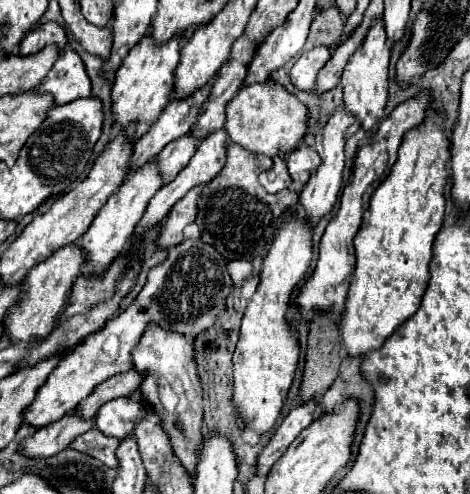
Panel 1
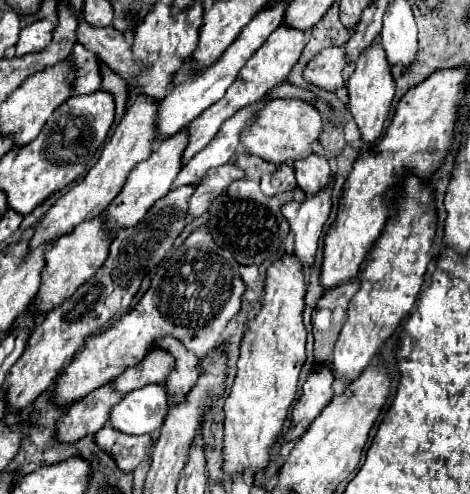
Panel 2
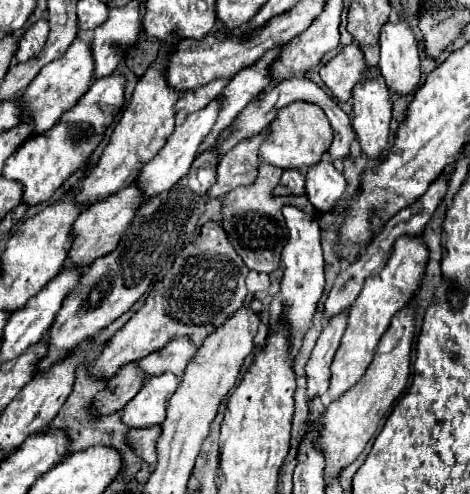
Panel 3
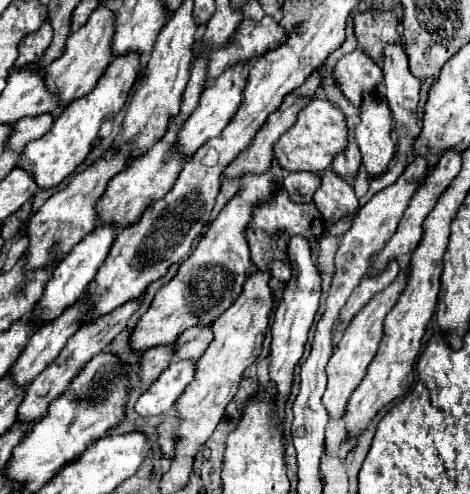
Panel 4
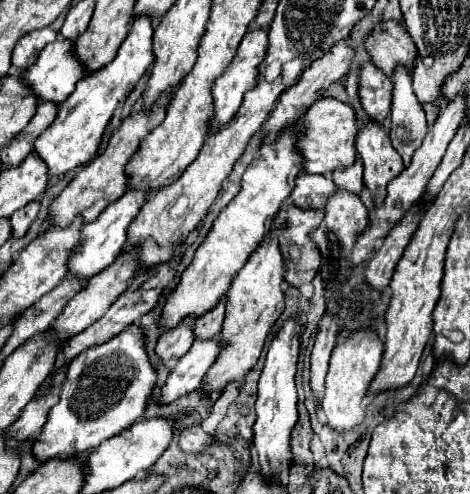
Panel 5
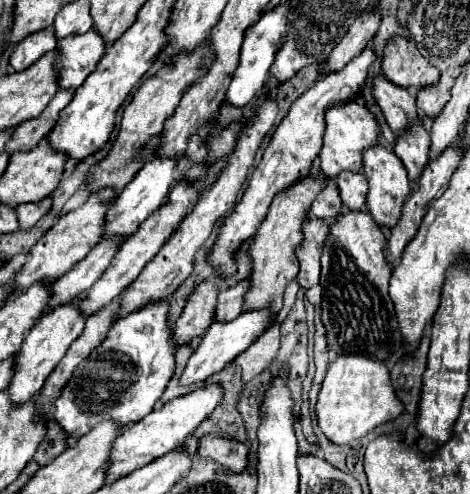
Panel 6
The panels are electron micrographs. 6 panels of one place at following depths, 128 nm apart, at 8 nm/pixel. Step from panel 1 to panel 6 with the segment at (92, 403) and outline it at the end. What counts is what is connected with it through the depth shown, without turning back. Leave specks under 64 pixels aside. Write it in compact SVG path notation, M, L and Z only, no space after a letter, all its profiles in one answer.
M250 278L238 282L234 288L228 288L224 292L220 292L218 306L216 306L216 320L228 322L228 320L234 320L242 314L248 284L250 284Z

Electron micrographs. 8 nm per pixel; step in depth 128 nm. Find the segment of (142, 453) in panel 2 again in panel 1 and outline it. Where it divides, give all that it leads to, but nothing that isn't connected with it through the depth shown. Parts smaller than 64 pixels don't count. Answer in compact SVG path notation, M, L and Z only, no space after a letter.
M92 428L88 430L86 434L78 436L70 448L76 448L88 456L94 456L96 460L104 462L108 468L116 470L116 444L120 440L116 438L110 438L110 436L104 436L98 428Z

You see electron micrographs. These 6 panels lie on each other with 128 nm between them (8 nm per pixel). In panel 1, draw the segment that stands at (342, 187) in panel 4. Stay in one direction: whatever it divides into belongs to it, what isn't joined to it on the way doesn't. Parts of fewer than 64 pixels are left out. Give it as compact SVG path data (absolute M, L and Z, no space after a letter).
M302 144L302 148L296 148L288 154L286 164L292 180L306 184L310 180L310 174L320 166L320 156L314 148Z

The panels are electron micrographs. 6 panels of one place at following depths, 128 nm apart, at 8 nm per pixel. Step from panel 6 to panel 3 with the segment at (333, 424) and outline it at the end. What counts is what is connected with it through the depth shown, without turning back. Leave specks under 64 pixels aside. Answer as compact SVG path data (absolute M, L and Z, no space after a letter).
M400 238L394 244L394 252L388 258L384 270L378 276L372 276L366 280L360 296L352 304L352 310L348 316L348 328L342 336L340 348L330 366L332 378L330 378L328 396L332 402L338 400L340 396L344 396L364 376L368 364L372 362L374 350L376 350L382 334L390 326L392 316L400 308L404 308L418 292L420 280L422 280L422 274L426 268L426 260L428 260L428 248L422 238Z

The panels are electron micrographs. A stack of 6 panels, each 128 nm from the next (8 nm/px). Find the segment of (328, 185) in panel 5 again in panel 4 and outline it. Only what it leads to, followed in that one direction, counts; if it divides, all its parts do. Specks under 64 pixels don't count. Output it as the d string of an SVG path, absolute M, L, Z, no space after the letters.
M290 172L284 182L284 190L296 204L310 204L316 188L320 188L320 176L312 172Z

